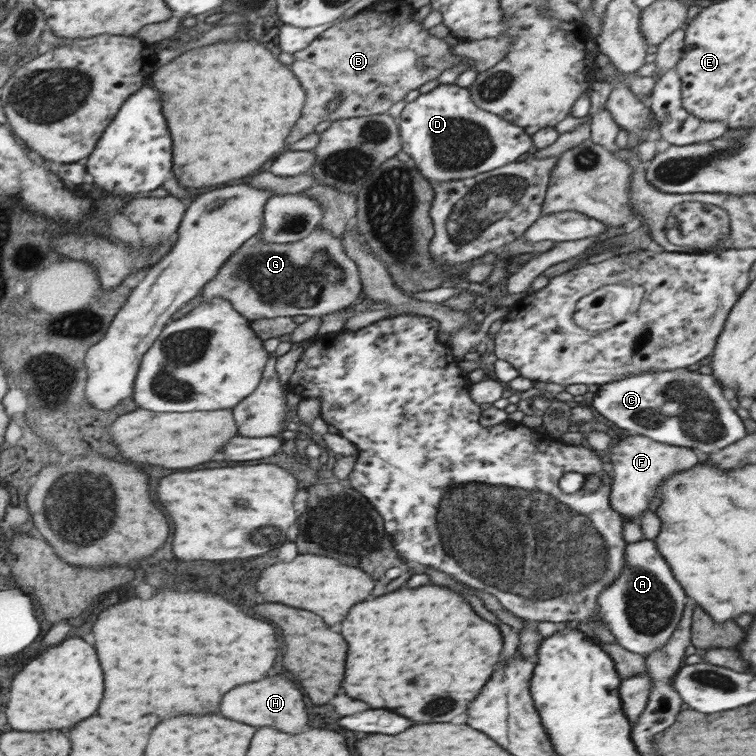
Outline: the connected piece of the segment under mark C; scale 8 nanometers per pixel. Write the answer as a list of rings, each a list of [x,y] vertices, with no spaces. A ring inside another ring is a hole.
[[[687,368],[642,372],[604,384],[595,392],[592,406],[618,428],[650,436],[670,446],[690,448],[700,462],[747,435],[742,419],[738,420],[718,380],[710,374],[691,372]]]

